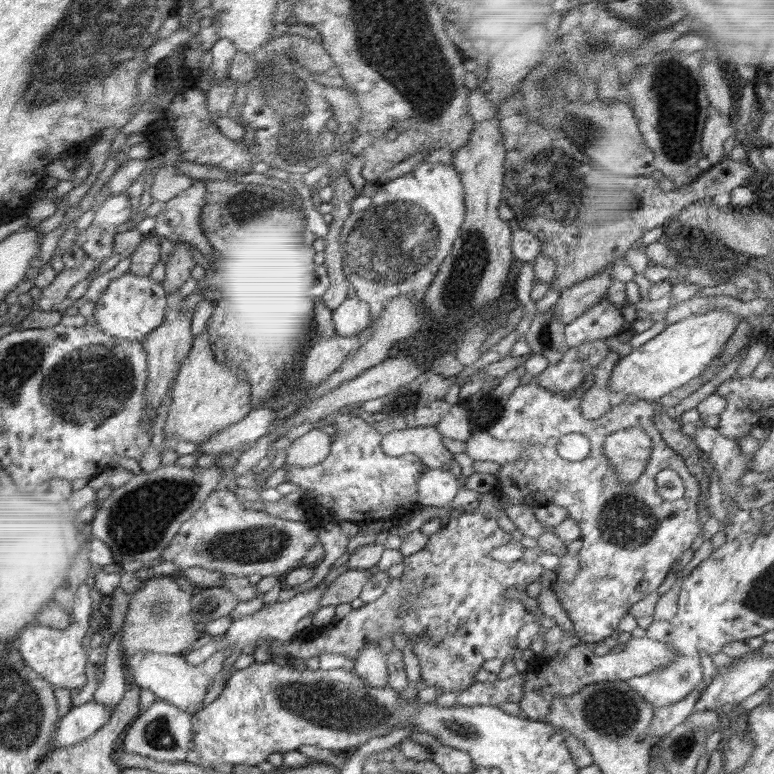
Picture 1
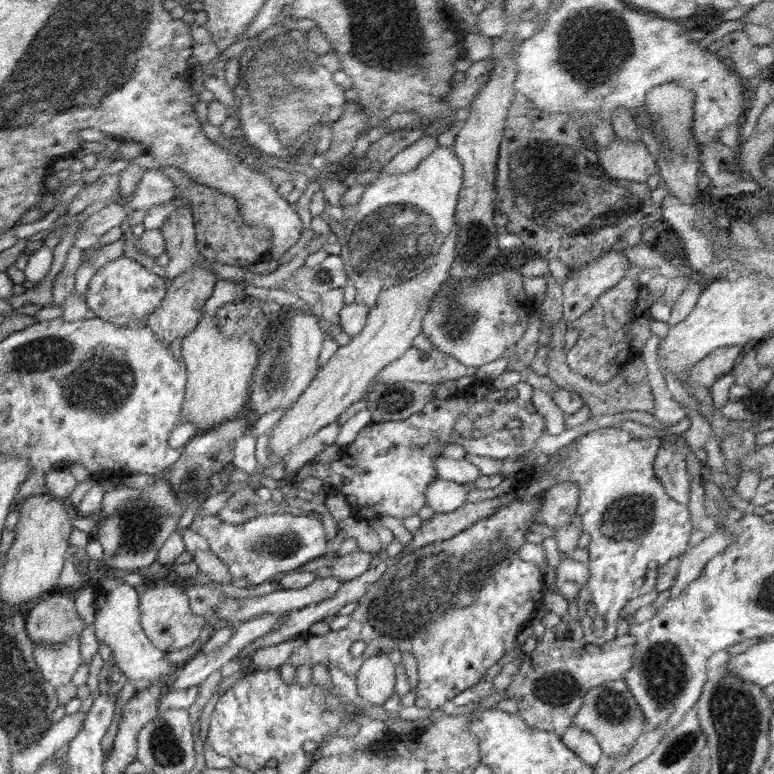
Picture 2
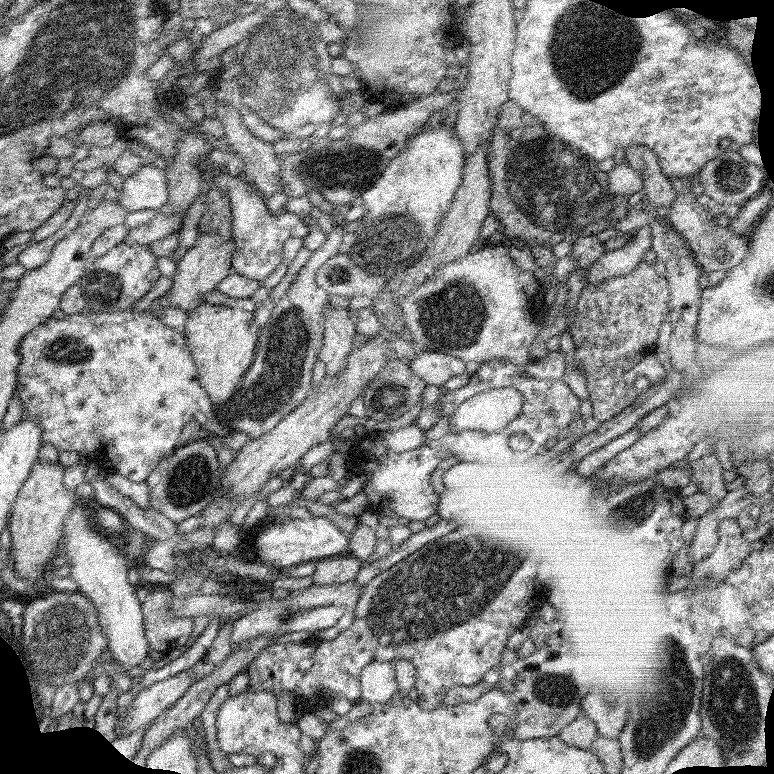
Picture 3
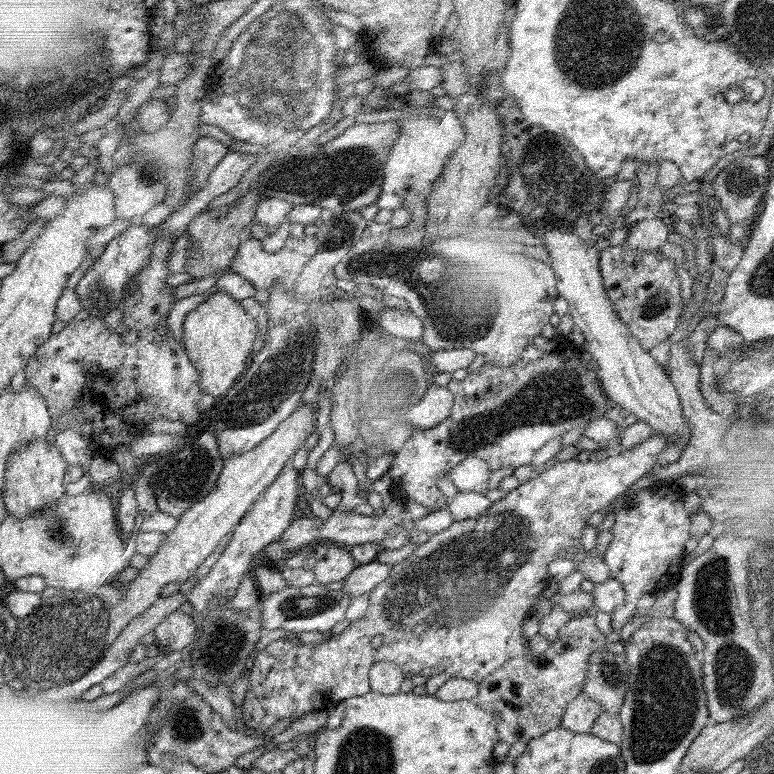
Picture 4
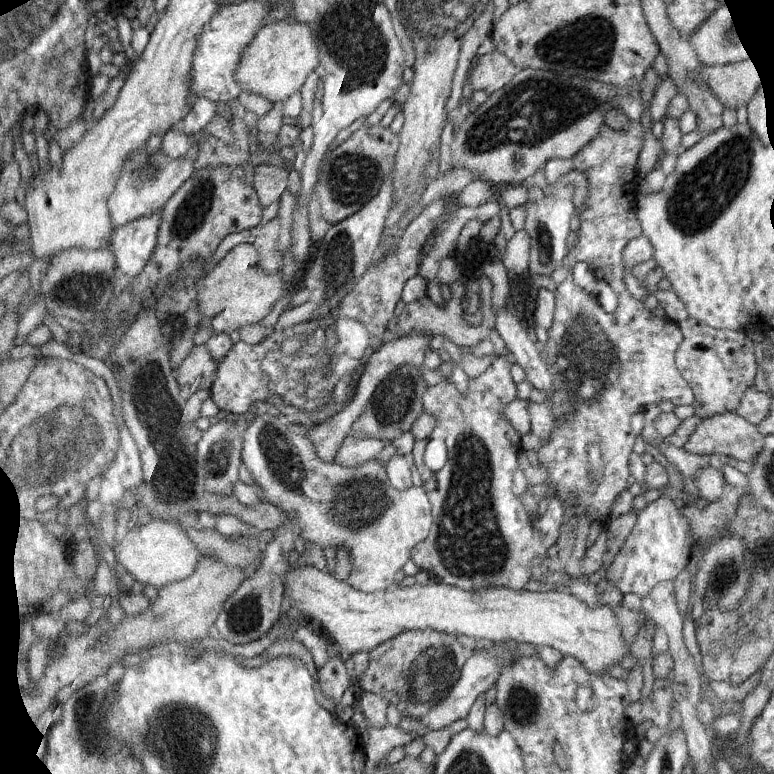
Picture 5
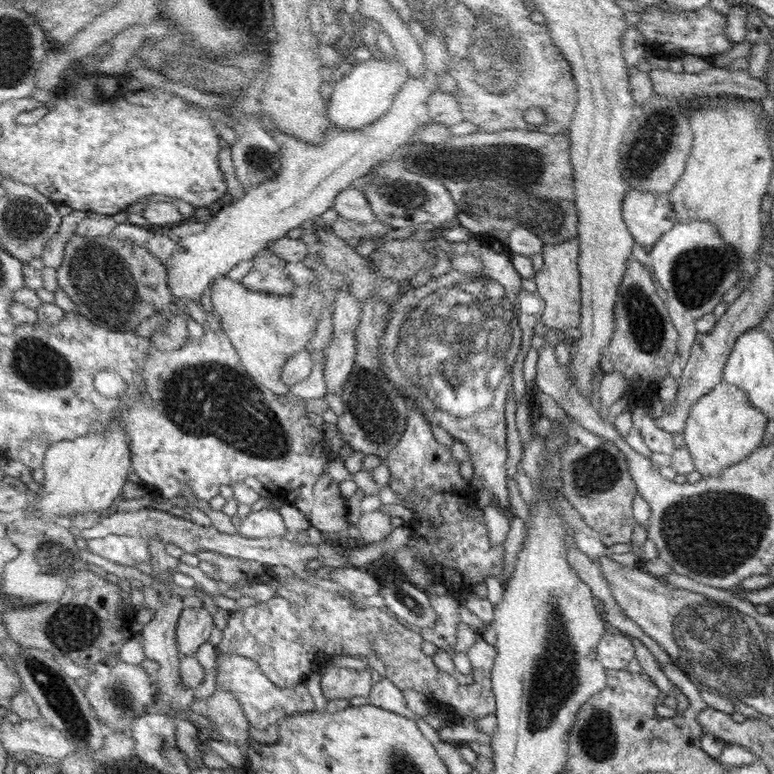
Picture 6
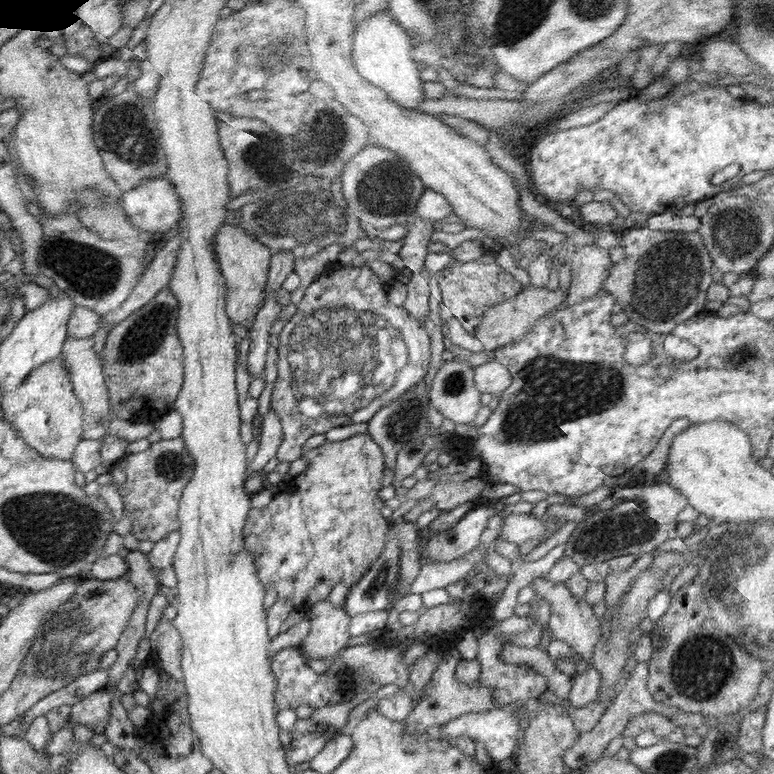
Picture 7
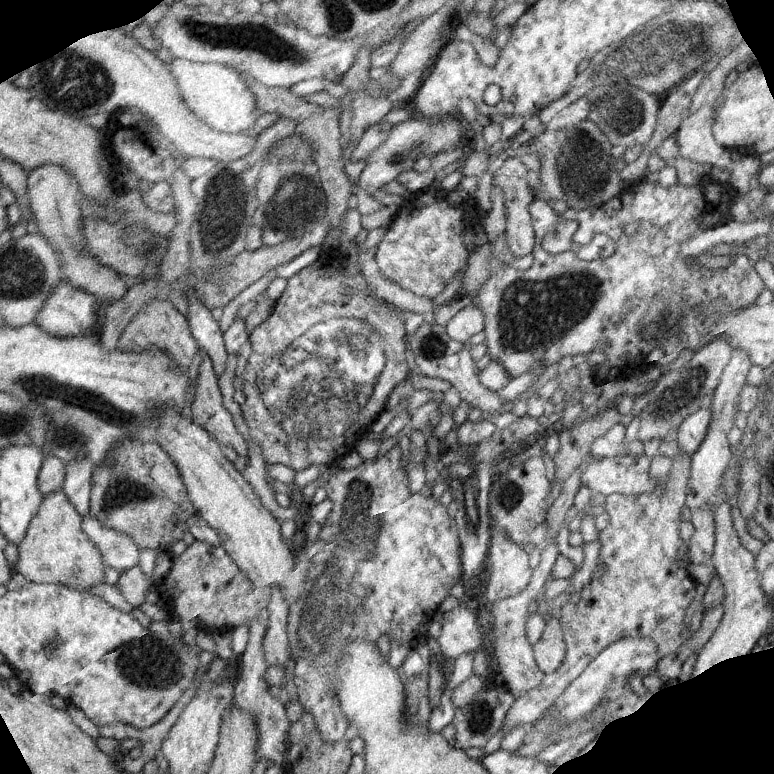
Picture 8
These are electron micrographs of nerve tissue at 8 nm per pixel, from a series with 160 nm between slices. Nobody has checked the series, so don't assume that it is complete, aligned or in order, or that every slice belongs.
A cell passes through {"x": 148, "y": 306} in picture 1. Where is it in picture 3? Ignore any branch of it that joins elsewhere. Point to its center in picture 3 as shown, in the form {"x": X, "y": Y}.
{"x": 118, "y": 281}

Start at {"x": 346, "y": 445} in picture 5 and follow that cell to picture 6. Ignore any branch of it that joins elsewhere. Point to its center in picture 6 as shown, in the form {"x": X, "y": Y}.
{"x": 338, "y": 364}

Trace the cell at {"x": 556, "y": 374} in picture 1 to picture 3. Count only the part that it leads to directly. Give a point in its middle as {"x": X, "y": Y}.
{"x": 616, "y": 326}

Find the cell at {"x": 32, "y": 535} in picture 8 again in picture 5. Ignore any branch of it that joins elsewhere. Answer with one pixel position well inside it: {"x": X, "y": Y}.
{"x": 278, "y": 62}

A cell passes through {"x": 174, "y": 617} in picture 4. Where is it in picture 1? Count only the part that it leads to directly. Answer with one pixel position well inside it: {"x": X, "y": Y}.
{"x": 160, "y": 620}

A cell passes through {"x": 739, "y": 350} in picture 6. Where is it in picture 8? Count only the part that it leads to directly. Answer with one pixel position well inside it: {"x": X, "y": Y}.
{"x": 19, "y": 493}

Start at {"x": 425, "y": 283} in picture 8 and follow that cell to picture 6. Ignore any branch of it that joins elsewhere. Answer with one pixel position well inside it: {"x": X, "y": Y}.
{"x": 267, "y": 275}

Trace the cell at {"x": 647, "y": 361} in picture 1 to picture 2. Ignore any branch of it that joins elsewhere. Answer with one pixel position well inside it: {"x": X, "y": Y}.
{"x": 730, "y": 313}

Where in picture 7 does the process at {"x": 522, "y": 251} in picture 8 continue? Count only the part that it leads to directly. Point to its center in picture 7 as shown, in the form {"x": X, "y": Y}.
{"x": 591, "y": 264}

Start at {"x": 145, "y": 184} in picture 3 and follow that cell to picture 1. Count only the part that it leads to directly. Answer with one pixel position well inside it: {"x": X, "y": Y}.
{"x": 169, "y": 183}

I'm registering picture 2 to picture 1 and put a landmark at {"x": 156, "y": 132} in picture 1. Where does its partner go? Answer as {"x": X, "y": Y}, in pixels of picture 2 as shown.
{"x": 156, "y": 132}

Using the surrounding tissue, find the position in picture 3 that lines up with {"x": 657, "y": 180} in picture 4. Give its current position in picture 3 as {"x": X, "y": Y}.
{"x": 651, "y": 188}

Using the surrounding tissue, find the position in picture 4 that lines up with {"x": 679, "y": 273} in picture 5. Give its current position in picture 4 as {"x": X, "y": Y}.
{"x": 422, "y": 715}

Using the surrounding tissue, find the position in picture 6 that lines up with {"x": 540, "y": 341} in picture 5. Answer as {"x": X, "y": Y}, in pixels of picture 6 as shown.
{"x": 350, "y": 563}

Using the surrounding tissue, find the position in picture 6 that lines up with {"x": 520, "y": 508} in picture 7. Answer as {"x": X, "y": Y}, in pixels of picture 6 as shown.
{"x": 255, "y": 511}

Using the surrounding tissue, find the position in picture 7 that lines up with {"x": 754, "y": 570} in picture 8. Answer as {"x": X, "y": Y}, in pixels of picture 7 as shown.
{"x": 619, "y": 734}

